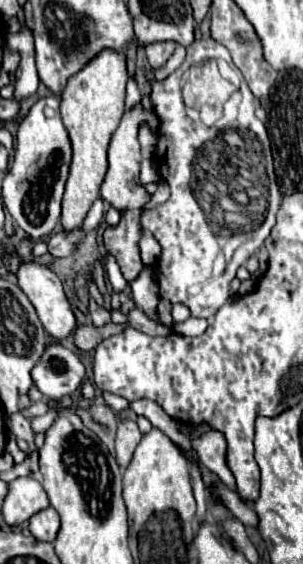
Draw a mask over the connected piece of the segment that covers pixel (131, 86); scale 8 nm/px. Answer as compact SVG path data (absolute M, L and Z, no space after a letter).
M130 80L126 86L126 110L130 110L130 106L136 106L140 102L140 90L136 86L136 80Z

